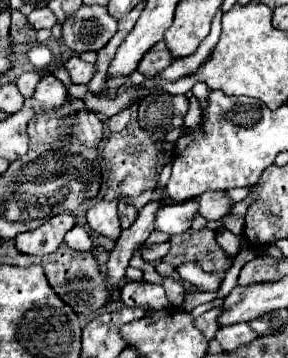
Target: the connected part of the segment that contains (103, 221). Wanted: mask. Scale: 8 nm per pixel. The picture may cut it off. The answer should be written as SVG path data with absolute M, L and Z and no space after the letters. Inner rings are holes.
M92 200L86 210L90 228L112 240L116 240L116 236L122 232L116 204L118 204L118 200Z

